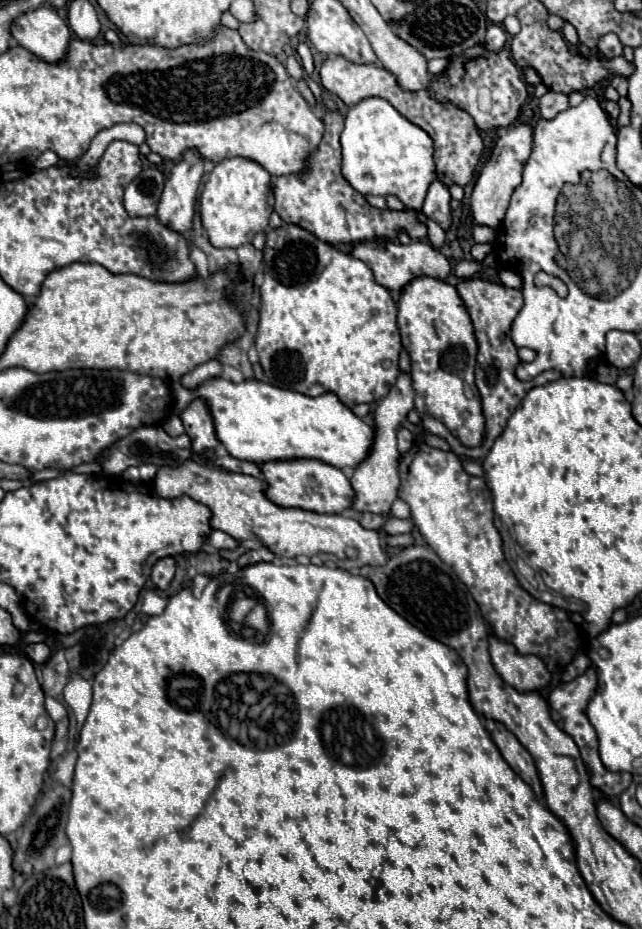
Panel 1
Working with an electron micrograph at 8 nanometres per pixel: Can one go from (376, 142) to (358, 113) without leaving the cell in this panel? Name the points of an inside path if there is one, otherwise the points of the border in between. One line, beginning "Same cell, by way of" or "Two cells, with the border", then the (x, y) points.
Same cell, by way of (368, 122)

